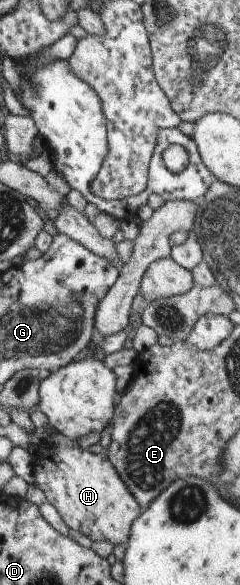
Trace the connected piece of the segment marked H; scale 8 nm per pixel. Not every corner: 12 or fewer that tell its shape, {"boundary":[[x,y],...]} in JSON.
{"boundary":[[48,431],[34,485],[65,525],[124,545],[142,513],[102,455]]}

